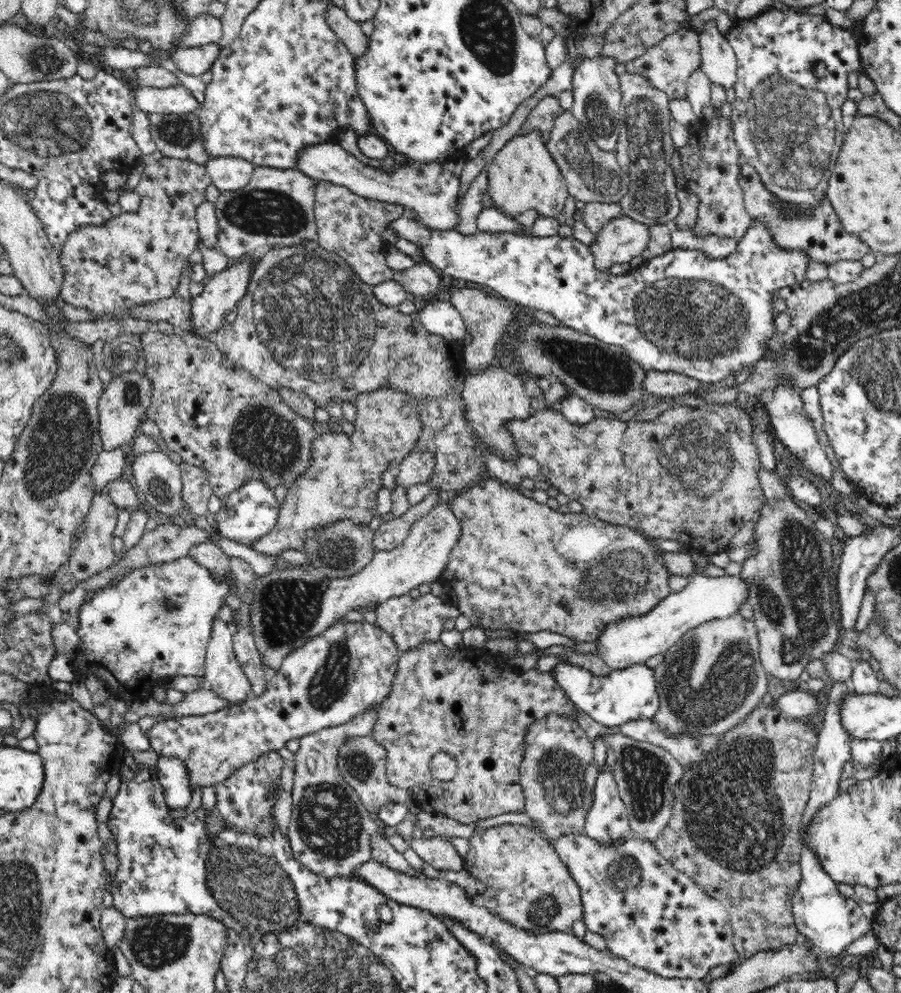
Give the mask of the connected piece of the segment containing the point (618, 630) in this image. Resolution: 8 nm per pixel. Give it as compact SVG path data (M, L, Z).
M694 573L682 591L671 592L650 612L606 624L598 638L592 641L596 645L596 652L593 654L598 655L612 670L645 664L649 658L663 655L690 628L696 628L698 624L714 618L728 618L730 614L738 613L746 598L749 598L748 583L742 581L739 576L724 575L712 578Z

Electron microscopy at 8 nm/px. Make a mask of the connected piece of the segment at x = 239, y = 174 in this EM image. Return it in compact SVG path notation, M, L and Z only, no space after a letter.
M220 156L210 159L205 167L211 184L222 194L244 188L250 182L256 166L244 159Z

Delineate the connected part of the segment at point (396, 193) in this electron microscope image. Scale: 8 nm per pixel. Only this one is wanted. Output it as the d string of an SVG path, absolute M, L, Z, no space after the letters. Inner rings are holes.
M326 141L306 147L299 154L297 169L315 181L345 186L364 199L402 205L416 212L414 221L426 229L447 231L458 228L458 206L462 200L459 176L444 167L444 161L418 162L405 156L395 156L392 168L371 166L358 160L336 142Z

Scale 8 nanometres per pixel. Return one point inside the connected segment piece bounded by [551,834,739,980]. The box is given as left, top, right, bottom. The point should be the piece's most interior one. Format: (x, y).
(650, 914)

